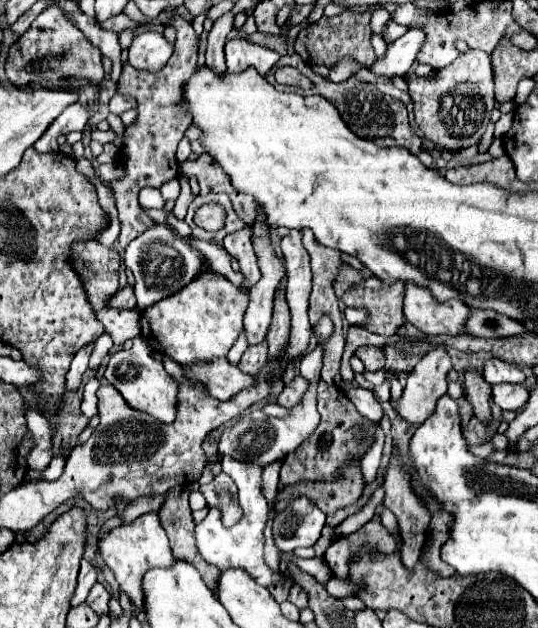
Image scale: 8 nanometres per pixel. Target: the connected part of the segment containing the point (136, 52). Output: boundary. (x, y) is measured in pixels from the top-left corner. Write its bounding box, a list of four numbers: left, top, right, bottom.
[128,31,174,71]

